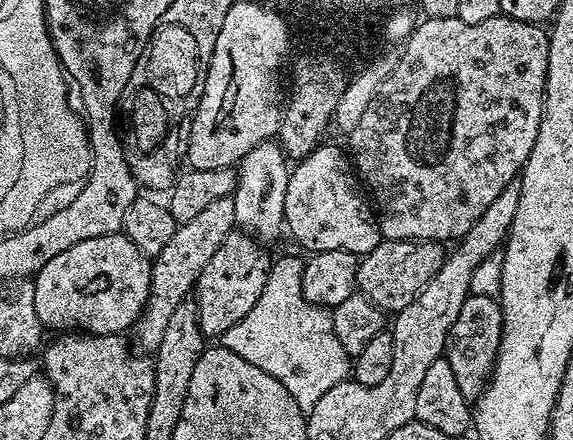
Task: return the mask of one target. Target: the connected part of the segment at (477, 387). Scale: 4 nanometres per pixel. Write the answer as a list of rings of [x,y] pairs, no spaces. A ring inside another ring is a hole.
[[[468,294],[465,304],[461,304],[461,312],[457,312],[457,320],[453,320],[445,351],[449,368],[453,368],[453,377],[457,380],[457,388],[461,388],[461,396],[475,400],[486,390],[491,373],[495,371],[502,335],[503,310],[498,301],[489,294]]]

